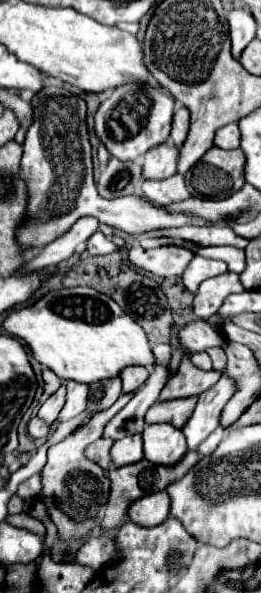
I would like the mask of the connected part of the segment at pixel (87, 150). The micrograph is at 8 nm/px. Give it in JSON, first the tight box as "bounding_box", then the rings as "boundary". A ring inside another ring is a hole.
{"bounding_box":[17,87,211,249],"boundary":[[[43,87],[31,99],[33,103],[33,123],[27,129],[23,143],[21,159],[21,179],[29,189],[27,221],[19,227],[17,239],[19,245],[29,249],[43,247],[65,233],[77,219],[91,215],[99,223],[121,229],[129,235],[139,235],[155,229],[181,227],[181,225],[211,225],[201,217],[189,215],[171,215],[157,207],[149,207],[137,195],[123,199],[101,199],[93,181],[93,163],[91,163],[91,143],[87,133],[87,107],[83,97],[69,93],[63,87]]]}

